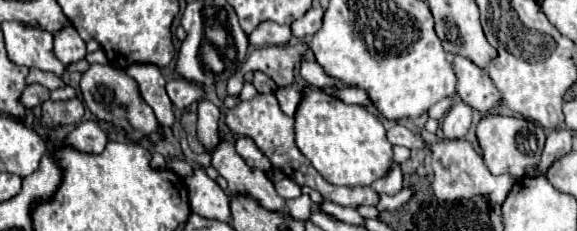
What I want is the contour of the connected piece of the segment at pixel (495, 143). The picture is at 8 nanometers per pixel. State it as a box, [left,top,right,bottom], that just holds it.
[476,114,546,180]

